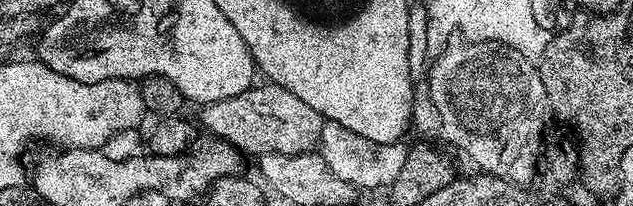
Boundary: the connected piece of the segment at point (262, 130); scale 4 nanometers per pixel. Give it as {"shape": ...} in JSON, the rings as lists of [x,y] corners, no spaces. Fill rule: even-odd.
{"shape":[[[256,84],[229,100],[208,102],[202,107],[199,118],[208,135],[222,138],[244,155],[308,153],[322,136],[325,119],[309,104],[297,100],[293,92],[274,84]]]}

